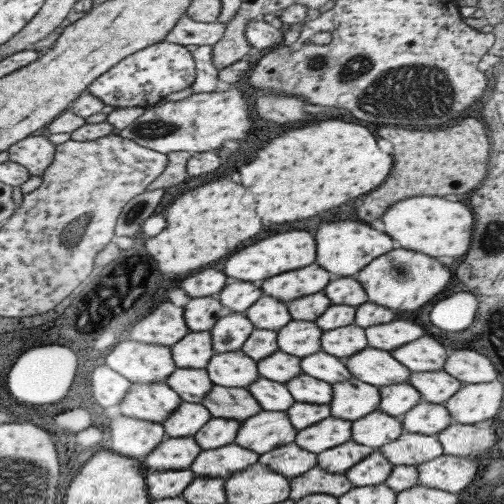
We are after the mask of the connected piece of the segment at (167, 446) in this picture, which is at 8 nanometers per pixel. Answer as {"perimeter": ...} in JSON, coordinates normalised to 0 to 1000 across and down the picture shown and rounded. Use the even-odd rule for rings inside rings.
{"perimeter":[[[379,867],[325,869],[282,921],[292,935],[375,931],[397,891]]]}

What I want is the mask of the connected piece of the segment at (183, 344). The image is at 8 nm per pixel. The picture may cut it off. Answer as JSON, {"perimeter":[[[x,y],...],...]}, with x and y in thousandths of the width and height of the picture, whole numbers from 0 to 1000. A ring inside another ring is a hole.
{"perimeter":[[[377,657],[335,694],[351,730],[405,730],[425,698],[413,657]]]}

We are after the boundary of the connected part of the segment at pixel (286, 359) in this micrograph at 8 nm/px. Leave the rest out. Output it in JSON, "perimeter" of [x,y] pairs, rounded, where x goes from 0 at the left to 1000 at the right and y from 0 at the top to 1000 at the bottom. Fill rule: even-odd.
{"perimeter":[[[550,694],[542,702],[510,714],[508,722],[514,746],[542,754],[542,758],[569,758],[573,750],[585,750],[589,742],[597,742],[593,714],[595,710],[585,710],[577,702],[562,702]]]}

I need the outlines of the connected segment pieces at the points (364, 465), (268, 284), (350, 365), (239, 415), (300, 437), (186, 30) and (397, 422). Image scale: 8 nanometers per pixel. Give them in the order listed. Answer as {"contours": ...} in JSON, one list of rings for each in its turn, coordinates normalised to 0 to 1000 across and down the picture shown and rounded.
{"contours":[[[[740,897],[708,923],[696,925],[683,944],[700,966],[750,962],[768,950],[776,929],[778,923],[752,897]]],[[[613,524],[605,532],[577,536],[518,560],[518,579],[538,591],[581,595],[581,591],[641,575],[649,560],[653,560],[653,544],[629,524]]],[[[720,690],[716,698],[692,706],[685,714],[685,726],[700,750],[740,766],[804,758],[812,746],[812,734],[804,734],[804,726],[792,726],[772,698],[744,690]]],[[[423,766],[415,782],[401,790],[399,802],[415,813],[423,829],[458,829],[458,833],[486,833],[518,813],[514,802],[498,790],[498,782],[482,770]]],[[[653,825],[621,845],[609,845],[605,853],[593,853],[581,879],[599,893],[633,901],[633,897],[673,885],[688,873],[692,873],[692,837]]],[[[367,28],[347,44],[343,56],[317,79],[355,91],[423,91],[444,65],[444,52],[435,44],[383,44]]],[[[748,813],[696,837],[696,873],[740,893],[780,877],[800,857],[794,829],[768,825]]]]}

